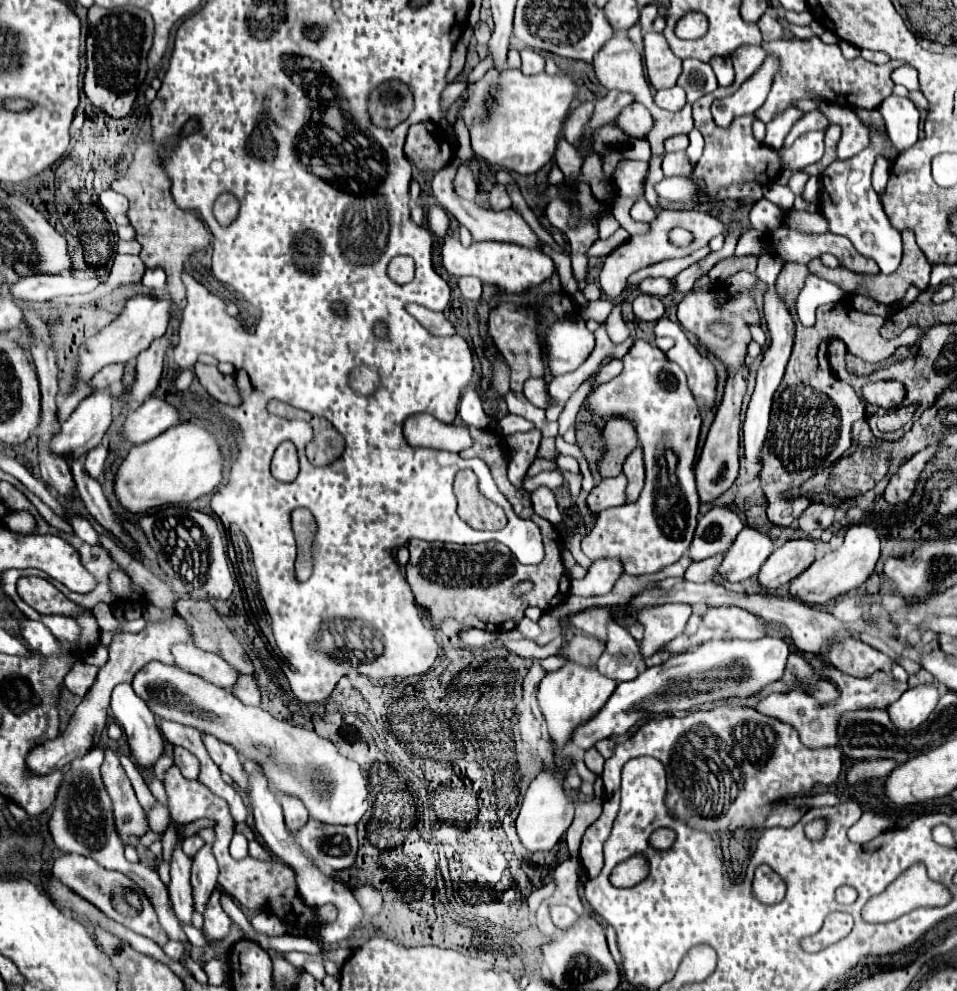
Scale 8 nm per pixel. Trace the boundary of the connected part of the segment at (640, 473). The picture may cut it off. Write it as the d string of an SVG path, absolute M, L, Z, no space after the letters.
M640 445L626 457L624 475L628 477L628 501L636 501L644 485L644 455Z

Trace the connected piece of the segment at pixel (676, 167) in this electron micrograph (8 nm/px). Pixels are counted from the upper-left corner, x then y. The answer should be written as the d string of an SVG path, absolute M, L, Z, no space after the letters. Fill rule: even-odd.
M666 153L664 155L664 161L662 161L662 171L666 177L674 177L674 175L680 175L680 177L692 177L692 171L694 171L694 163L688 159L686 153Z

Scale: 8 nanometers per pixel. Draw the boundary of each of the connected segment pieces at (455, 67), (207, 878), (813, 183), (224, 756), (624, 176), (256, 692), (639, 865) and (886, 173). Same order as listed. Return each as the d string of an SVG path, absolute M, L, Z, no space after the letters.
M458 43L454 47L454 53L452 53L452 65L450 65L450 71L448 71L448 81L454 81L456 75L462 71L464 59L466 59L466 47L462 43Z
M204 845L192 859L192 895L194 895L194 909L204 915L206 903L210 893L216 889L218 879L218 865L210 853L210 845Z
M810 177L808 183L806 183L806 189L804 189L804 199L814 201L814 199L818 199L818 193L820 193L820 179Z
M202 733L202 741L204 741L204 747L206 747L208 755L212 757L212 761L220 767L220 771L228 773L234 779L234 783L238 783L246 791L246 771L242 769L242 763L238 759L238 753L234 751L234 747L230 747L228 743L222 743L214 735L206 735L206 733Z
M622 161L614 173L614 187L616 195L640 195L642 191L642 179L648 171L648 163L644 161Z
M238 671L238 683L236 683L236 687L232 689L232 693L234 693L242 703L246 703L246 705L256 705L256 707L260 707L260 703L262 703L262 699L260 699L260 689L258 689L258 685L256 685L256 681L254 681L252 675L246 675L246 673L240 673L240 671Z
M634 855L632 859L622 861L614 867L610 875L610 883L618 888L629 888L638 885L648 875L648 865L642 855Z
M880 157L878 165L874 167L874 173L872 173L872 185L874 185L876 193L882 193L886 189L888 177L890 177L890 163Z

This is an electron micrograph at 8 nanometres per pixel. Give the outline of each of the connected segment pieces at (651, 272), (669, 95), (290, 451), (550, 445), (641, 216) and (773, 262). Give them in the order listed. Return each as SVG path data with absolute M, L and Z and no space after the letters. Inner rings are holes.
M707 245L700 250L693 252L692 255L689 255L685 258L665 260L656 263L654 265L641 269L640 271L637 271L630 277L634 277L634 275L646 275L646 278L663 276L671 279L675 277L678 273L680 273L682 270L706 257L709 253L710 248Z
M678 85L670 89L660 89L654 95L654 103L666 111L680 111L686 105L686 93Z
M284 441L272 459L272 475L278 481L294 481L298 477L298 455L292 441Z
M548 437L548 439L542 439L538 455L540 455L542 459L548 459L548 461L556 463L556 457L558 457L560 453L558 453L558 449L556 449L556 445L554 445L554 439L552 439L552 437Z
M641 197L634 203L634 207L630 210L630 215L634 221L652 221L656 217L656 211L648 205L645 197Z
M762 255L762 257L758 259L756 275L758 275L758 279L762 279L766 285L774 285L778 273L782 271L782 267L784 267L784 263L782 263L782 259L778 259L778 255Z

